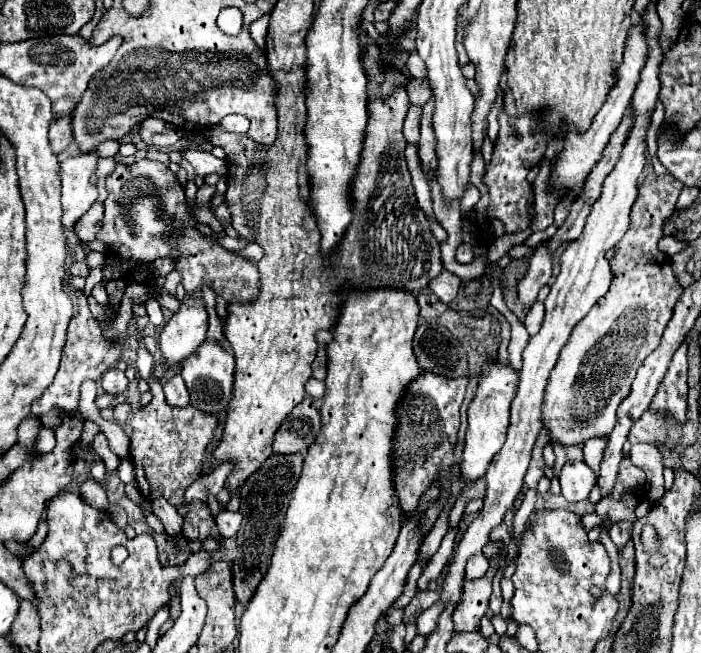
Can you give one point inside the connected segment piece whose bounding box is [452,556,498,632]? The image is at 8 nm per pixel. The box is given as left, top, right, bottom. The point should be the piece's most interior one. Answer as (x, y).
(476, 594)

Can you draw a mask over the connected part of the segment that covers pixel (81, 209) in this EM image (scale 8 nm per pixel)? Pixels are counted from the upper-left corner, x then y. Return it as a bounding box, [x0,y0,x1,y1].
[60,152,98,228]

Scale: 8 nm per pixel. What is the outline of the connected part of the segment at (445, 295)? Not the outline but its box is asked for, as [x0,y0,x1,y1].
[428,270,462,304]

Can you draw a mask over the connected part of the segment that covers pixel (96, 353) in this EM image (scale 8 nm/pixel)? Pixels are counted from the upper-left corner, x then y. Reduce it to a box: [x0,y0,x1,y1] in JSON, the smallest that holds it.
[32,292,122,418]

